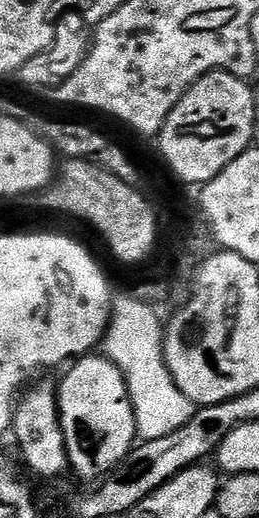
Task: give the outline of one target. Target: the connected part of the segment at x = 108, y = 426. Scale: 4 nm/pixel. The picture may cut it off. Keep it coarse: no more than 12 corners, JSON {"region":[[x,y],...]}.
{"region":[[82,356],[59,382],[72,473],[100,480],[139,435],[123,372]]}

